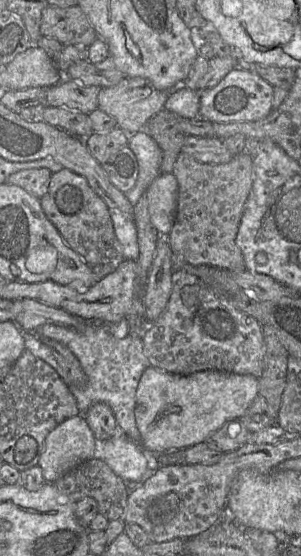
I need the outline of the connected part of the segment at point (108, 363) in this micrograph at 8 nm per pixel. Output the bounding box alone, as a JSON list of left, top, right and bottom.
[23,321,150,443]

